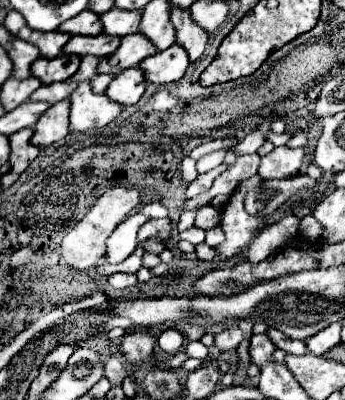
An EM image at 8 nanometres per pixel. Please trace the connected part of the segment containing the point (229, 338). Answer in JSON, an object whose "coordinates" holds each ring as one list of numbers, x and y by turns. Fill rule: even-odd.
{"coordinates":[[226,328,222,332,218,332,214,336,214,345,221,351,228,351,230,349,236,349,242,342,242,330,238,328]]}

